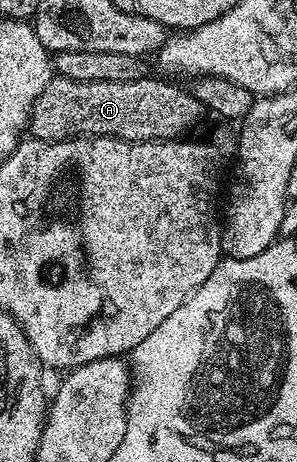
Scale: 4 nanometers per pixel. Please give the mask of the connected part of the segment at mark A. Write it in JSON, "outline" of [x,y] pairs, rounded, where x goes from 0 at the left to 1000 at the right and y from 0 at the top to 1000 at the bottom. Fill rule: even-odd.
{"outline":[[[498,165],[481,171],[421,173],[414,180],[380,177],[276,177],[273,173],[239,173],[222,167],[175,167],[168,182],[145,193],[138,208],[125,208],[125,216],[104,236],[104,262],[98,266],[98,290],[108,299],[131,299],[141,307],[202,307],[222,299],[263,299],[269,294],[316,294],[327,299],[404,299],[424,307],[552,307],[572,299],[616,299],[626,281],[643,281],[690,249],[690,232],[667,214],[653,210],[640,193],[613,195],[603,186],[586,186],[586,175],[566,173],[559,167]]]}

